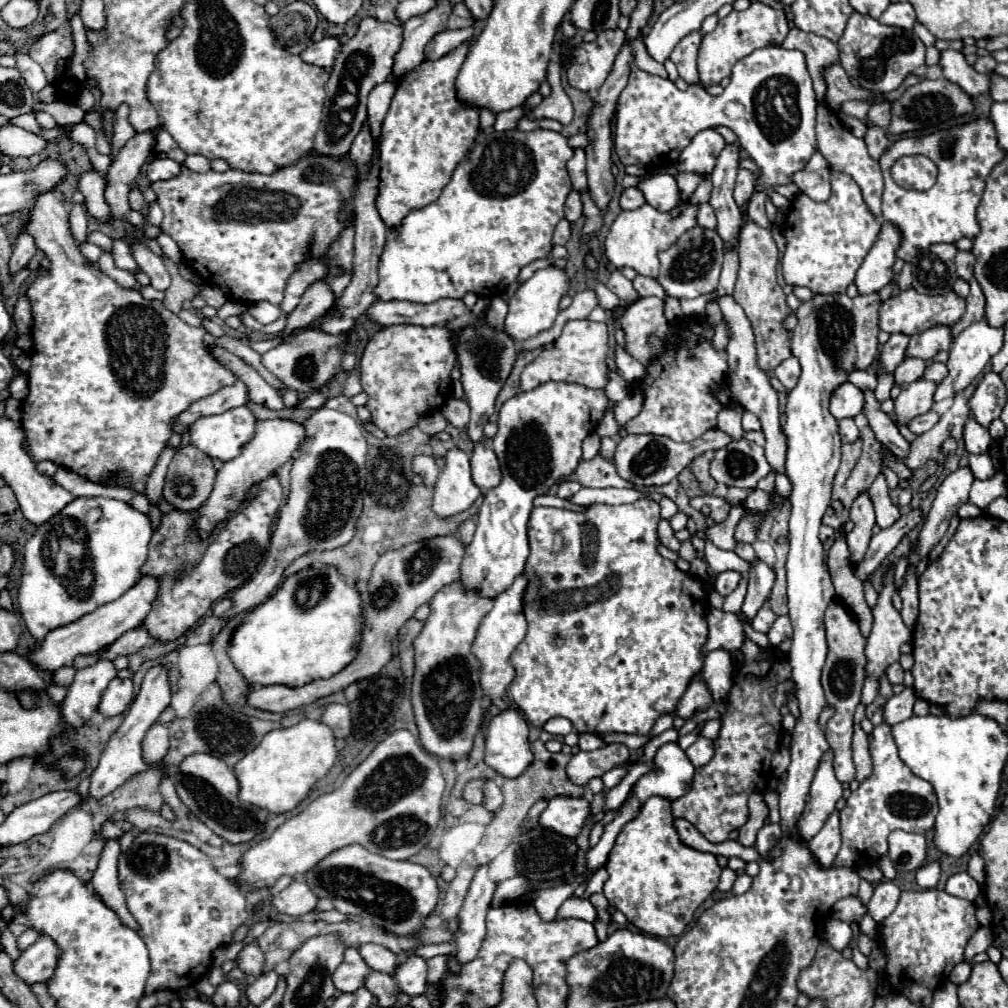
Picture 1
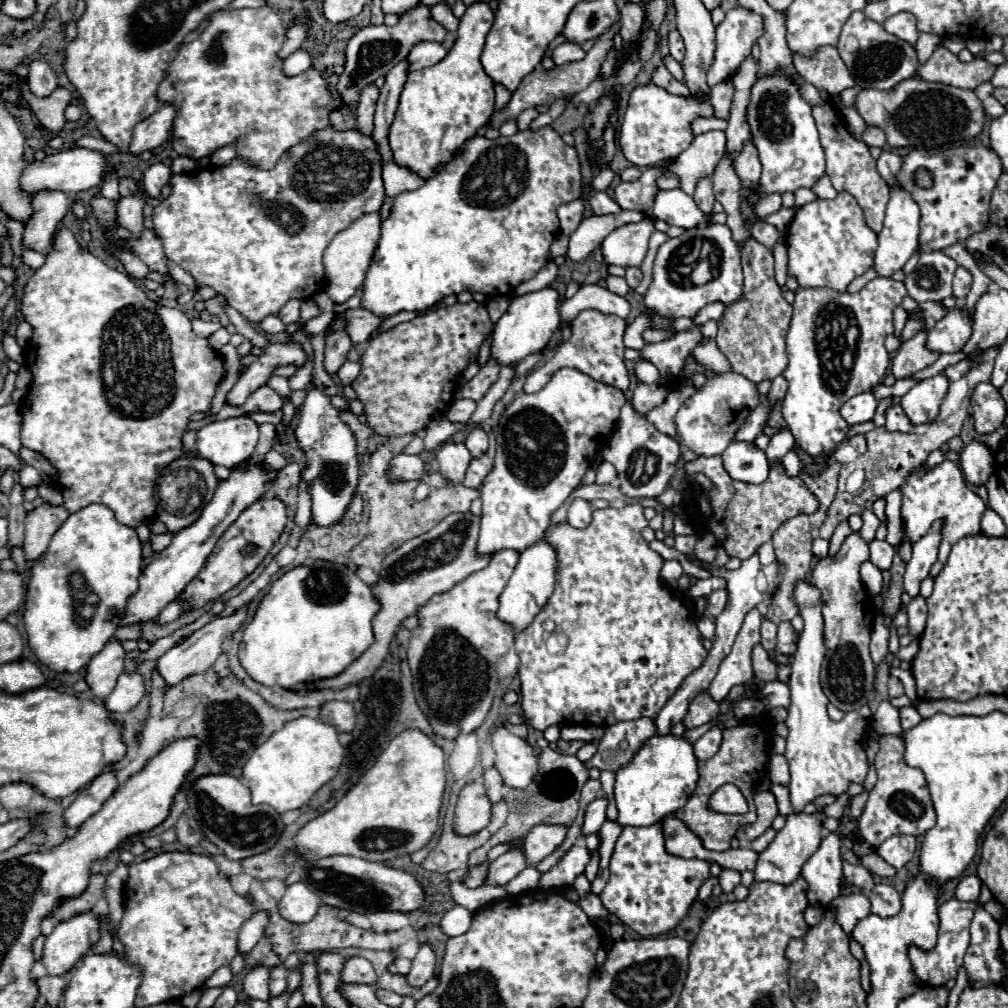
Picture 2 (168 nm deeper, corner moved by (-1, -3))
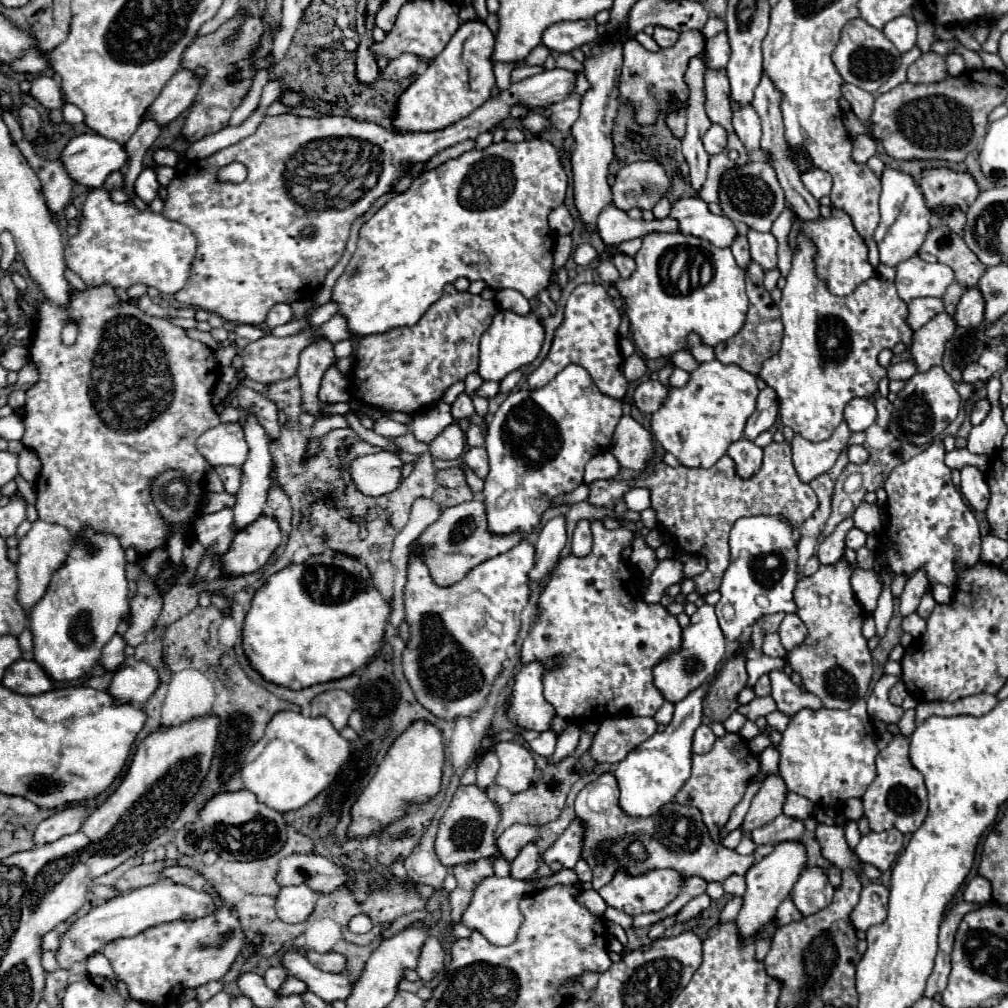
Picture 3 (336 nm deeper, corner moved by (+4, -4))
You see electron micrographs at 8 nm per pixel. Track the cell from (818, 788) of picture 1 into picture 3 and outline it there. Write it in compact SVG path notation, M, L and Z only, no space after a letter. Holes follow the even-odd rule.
M781 841L781 843L775 845L773 853L759 859L747 871L747 875L745 875L747 891L743 895L743 907L737 915L737 927L739 927L741 937L755 935L765 923L775 919L777 907L789 897L789 893L791 893L793 885L797 883L801 871L805 869L805 863L807 863L807 851L805 851L803 843L799 843L799 841Z

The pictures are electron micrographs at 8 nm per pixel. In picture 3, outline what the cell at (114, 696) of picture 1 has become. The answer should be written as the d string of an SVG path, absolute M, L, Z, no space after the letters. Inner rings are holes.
M135 661L113 675L107 693L113 697L115 705L125 705L125 703L143 705L157 689L157 685L159 677L155 669L151 669L147 663Z

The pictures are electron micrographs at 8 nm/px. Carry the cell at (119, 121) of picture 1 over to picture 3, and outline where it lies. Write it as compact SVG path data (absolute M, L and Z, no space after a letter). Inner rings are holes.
M97 187L89 191L87 201L83 203L79 235L69 239L65 247L65 263L91 287L109 283L113 287L127 289L133 283L145 283L149 287L157 287L161 295L175 295L187 283L191 259L195 257L195 247L197 247L197 241L189 227L169 221L161 213L151 213L149 209L137 213L137 209L131 203L113 203L109 191L103 187Z

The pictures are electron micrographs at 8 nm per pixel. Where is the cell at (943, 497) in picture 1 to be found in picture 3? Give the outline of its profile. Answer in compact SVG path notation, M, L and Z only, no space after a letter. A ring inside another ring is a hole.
M915 569L911 573L911 577L907 579L907 585L899 597L901 601L901 613L903 615L911 615L915 613L915 607L919 605L919 599L923 595L923 591L929 589L929 581L927 581L927 575L923 569Z

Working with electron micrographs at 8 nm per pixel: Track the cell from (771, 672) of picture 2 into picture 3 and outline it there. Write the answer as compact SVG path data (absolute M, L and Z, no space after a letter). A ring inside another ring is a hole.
M781 669L771 671L769 679L771 679L771 697L777 703L777 711L781 711L783 715L791 717L803 707L811 707L811 709L823 707L823 703L813 693L801 691L795 683L791 683L789 675L785 675Z

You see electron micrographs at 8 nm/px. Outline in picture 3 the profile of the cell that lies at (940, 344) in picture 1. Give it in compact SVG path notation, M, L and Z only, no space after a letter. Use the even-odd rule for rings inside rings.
M965 289L953 319L955 325L963 329L973 329L983 323L983 297L979 295L979 289Z

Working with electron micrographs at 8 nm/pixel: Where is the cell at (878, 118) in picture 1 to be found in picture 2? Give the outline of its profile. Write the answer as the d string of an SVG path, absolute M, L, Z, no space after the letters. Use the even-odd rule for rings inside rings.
M868 126L868 128L864 130L864 134L862 134L862 142L864 142L866 146L878 146L878 148L884 148L884 146L886 146L886 136L884 136L884 132L882 132L880 128Z

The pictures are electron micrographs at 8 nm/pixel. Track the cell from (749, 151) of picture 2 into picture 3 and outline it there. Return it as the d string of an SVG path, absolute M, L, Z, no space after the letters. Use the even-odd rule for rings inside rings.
M731 103L731 109L733 109L733 129L743 141L747 153L753 155L755 151L759 151L759 139L761 139L759 115L751 105L735 107L735 103Z

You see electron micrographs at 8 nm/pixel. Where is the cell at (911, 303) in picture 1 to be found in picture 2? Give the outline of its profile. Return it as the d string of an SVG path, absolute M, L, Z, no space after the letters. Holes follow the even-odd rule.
M922 302L920 308L924 312L924 328L926 330L934 328L934 324L948 312L940 302Z

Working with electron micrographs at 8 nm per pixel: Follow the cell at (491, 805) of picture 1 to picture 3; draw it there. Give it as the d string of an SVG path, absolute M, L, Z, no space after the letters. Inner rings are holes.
M487 753L477 767L477 787L481 791L487 791L487 787L495 783L497 771L499 771L499 759L495 757L495 753Z

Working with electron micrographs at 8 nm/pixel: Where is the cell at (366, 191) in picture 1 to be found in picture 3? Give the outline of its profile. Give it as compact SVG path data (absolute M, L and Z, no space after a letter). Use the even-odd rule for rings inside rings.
M331 365L321 381L321 389L319 389L319 397L325 403L339 403L339 401L349 401L349 381L339 373L339 369L335 365Z

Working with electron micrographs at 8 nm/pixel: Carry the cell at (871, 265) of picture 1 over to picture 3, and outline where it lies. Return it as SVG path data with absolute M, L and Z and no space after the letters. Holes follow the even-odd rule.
M885 167L883 175L881 175L881 185L883 185L883 193L879 199L881 221L877 225L873 239L877 243L881 263L889 265L889 267L897 267L899 263L911 259L919 251L919 247L929 231L931 211L927 209L925 199L911 175L899 171L899 169Z

